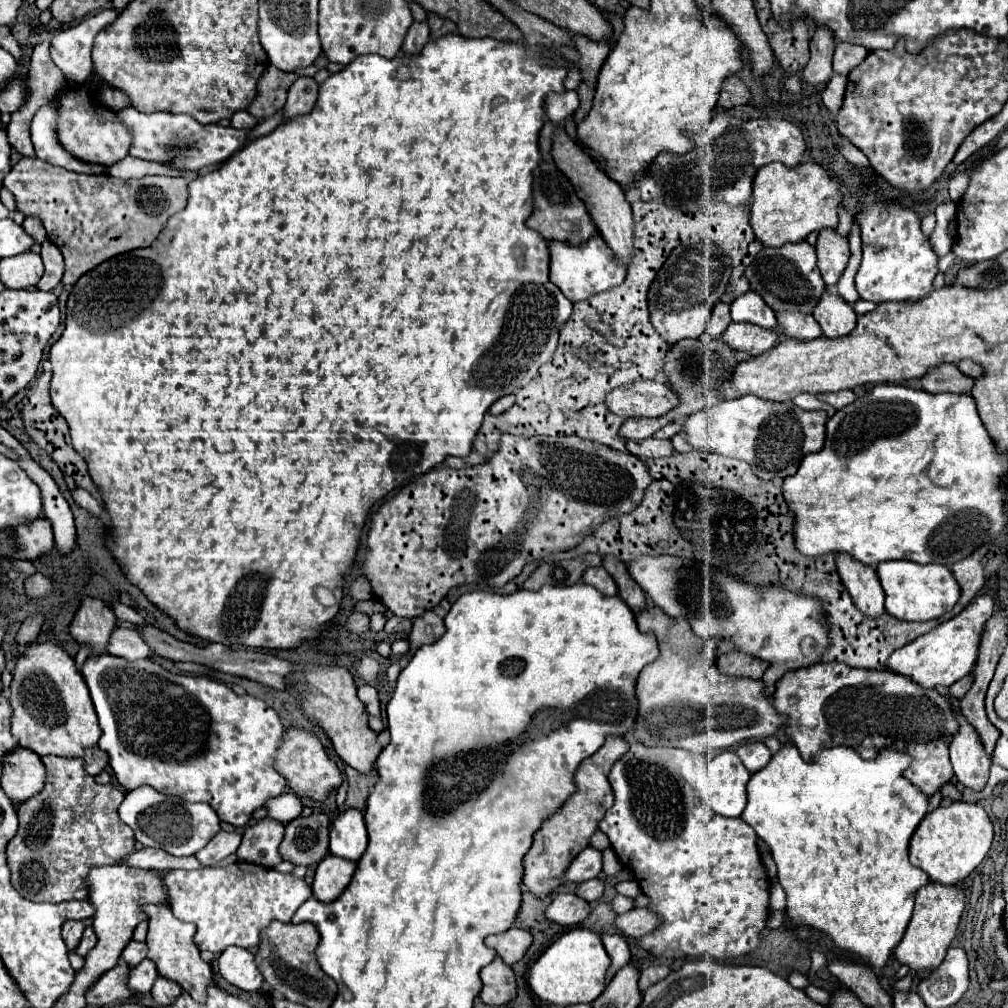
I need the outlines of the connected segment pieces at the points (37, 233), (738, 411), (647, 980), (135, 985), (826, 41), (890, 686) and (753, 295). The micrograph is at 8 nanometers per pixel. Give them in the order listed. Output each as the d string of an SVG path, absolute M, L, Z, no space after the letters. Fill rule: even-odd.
M25 218L25 222L23 222L23 230L25 230L35 242L39 242L39 244L47 240L45 228L41 226L41 222L37 222L37 218Z
M757 396L719 400L717 404L691 414L683 432L687 442L697 450L709 450L721 456L745 460L761 480L783 480L797 472L809 452L817 452L825 440L825 410L803 410L793 402L771 402Z
M649 966L645 970L641 970L641 976L639 976L639 990L645 992L649 986L653 986L655 982L667 978L667 974L671 972L669 966Z
M145 958L145 960L141 960L137 966L131 966L131 968L129 968L127 986L129 986L129 990L133 990L133 992L147 994L147 992L151 992L151 986L153 986L153 982L155 982L157 976L159 976L157 966L155 966L149 958Z
M819 26L811 38L811 60L803 70L803 78L809 84L827 84L833 76L831 60L835 50L835 34L827 26Z
M841 662L817 663L797 670L790 670L777 682L777 690L773 694L773 702L777 702L779 713L787 716L787 734L791 742L797 746L799 754L805 760L811 760L813 754L833 746L851 746L857 748L865 738L869 738L869 758L873 758L875 748L895 746L899 752L913 756L913 766L905 770L905 776L919 786L927 796L933 796L949 778L953 776L949 762L949 742L957 732L957 722L953 718L951 706L947 698L937 688L923 688L911 682L909 678L895 674L891 670L863 670L851 668ZM809 700L811 704L799 708L801 702Z
M747 290L731 302L731 318L735 322L751 322L763 328L777 328L773 310L769 310L765 300L753 290Z

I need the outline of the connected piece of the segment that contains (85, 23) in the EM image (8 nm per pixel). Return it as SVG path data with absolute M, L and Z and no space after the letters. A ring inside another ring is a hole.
M115 8L99 10L85 16L79 24L59 30L51 40L51 58L65 74L67 82L83 84L91 76L91 46L99 30L109 26L119 12Z

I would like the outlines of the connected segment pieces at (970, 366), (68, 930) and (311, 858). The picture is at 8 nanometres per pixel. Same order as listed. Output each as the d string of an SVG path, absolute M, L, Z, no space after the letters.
M961 360L961 362L957 364L957 368L959 368L963 374L971 376L971 378L979 378L979 376L983 376L983 374L985 374L983 366L979 366L979 364L971 362L971 360Z
M67 920L65 924L63 924L63 940L65 940L65 944L67 944L67 948L69 950L75 950L75 946L77 946L77 942L81 940L81 934L83 934L83 930L85 930L85 922L83 920Z
M311 814L309 818L299 816L295 820L291 820L285 826L285 838L281 842L281 856L283 860L293 862L295 866L303 864L303 866L313 866L319 864L325 854L329 854L329 818L325 814Z

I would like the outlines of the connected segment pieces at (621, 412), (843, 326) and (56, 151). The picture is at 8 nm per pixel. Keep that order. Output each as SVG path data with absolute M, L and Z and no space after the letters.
M637 380L611 390L605 398L609 412L625 418L663 416L679 404L669 386L655 380Z
M829 292L821 296L821 302L813 310L813 318L819 322L827 338L841 338L853 332L857 322L853 306L847 304L839 294L829 294Z
M49 102L37 110L37 114L31 122L31 140L35 146L37 158L41 158L53 166L73 170L73 172L105 174L103 166L77 160L61 146L59 134L57 134L57 118L59 118L59 108L55 106L55 102Z

